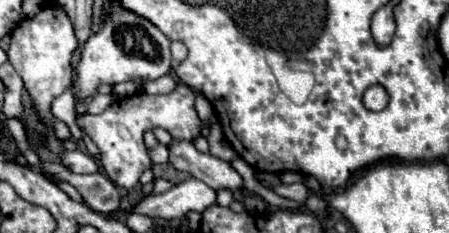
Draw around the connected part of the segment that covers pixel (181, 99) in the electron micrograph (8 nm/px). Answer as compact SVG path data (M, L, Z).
M177 84L177 88L169 94L149 96L139 92L131 98L115 100L103 114L77 116L75 124L97 144L105 174L123 188L133 188L139 182L139 176L151 166L149 152L143 144L145 130L159 126L165 128L173 138L181 140L195 140L201 134L201 120L195 112L195 94L185 84Z

